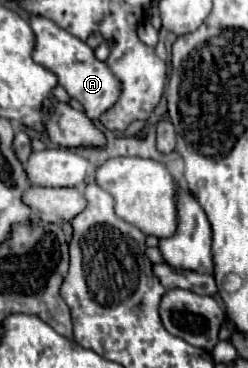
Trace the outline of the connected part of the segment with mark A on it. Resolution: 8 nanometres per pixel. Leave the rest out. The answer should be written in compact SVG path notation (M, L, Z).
M32 16L30 26L36 34L36 48L32 58L58 76L60 86L64 86L70 98L78 100L84 106L86 116L98 120L104 112L108 112L118 102L122 94L120 80L112 74L106 62L94 56L94 50L84 40L72 36L70 32L66 32L64 28L56 26L52 20L46 20L42 16Z

